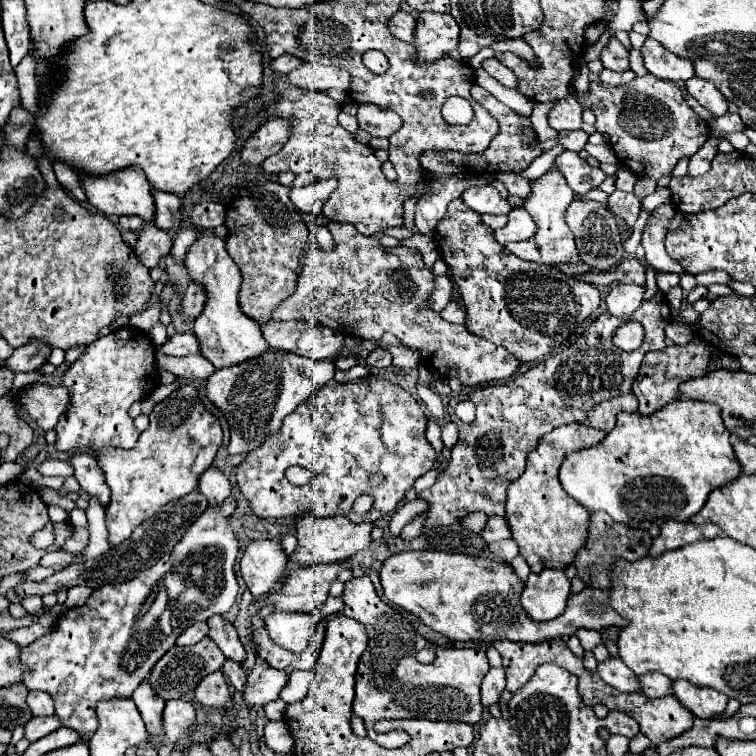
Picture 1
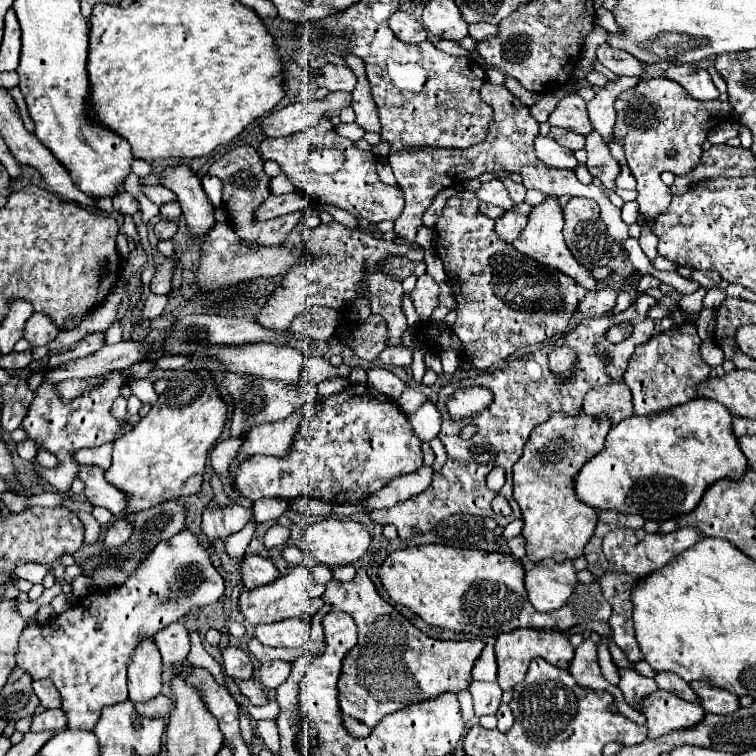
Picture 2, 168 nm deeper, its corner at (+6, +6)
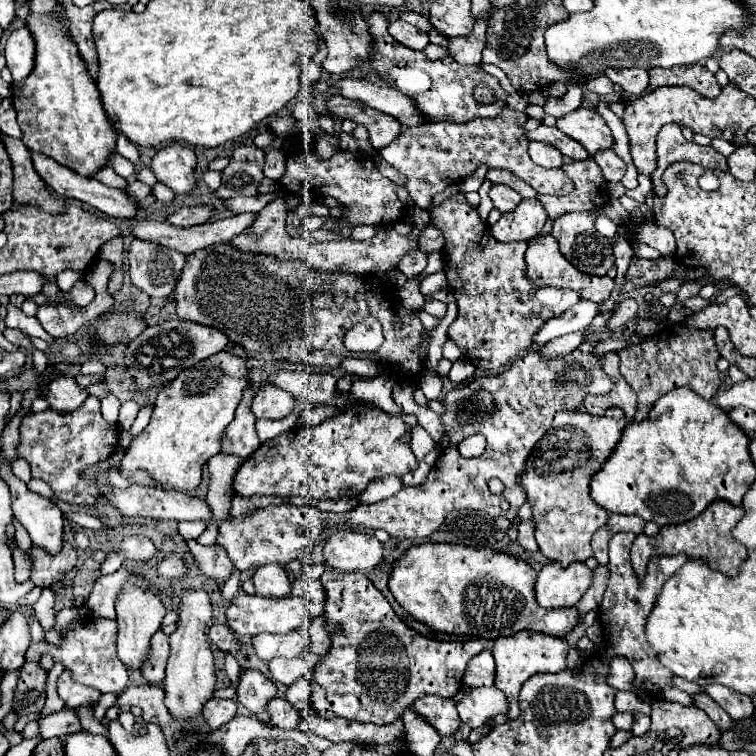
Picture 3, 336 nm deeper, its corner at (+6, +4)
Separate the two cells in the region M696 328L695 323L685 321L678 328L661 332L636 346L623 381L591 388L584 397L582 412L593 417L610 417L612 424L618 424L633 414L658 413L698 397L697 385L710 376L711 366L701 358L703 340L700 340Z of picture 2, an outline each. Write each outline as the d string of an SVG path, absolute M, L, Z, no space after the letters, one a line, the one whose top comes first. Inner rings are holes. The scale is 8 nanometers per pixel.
M685 321L678 328L661 332L636 346L623 376L623 382L632 394L635 414L646 416L658 413L698 397L697 385L710 376L711 366L701 358L703 340L700 340L696 328L695 323Z
M623 381L591 388L584 397L582 409L586 415L610 417L612 424L635 414L632 394Z

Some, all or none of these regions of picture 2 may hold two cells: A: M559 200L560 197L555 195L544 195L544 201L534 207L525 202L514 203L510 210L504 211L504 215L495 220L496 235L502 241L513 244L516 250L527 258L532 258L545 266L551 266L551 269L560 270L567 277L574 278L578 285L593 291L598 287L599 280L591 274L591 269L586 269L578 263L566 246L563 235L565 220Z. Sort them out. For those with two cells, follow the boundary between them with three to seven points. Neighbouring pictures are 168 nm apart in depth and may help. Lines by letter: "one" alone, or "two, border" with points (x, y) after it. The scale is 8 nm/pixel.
A: two, border (532, 207), (528, 212), (526, 224), (511, 243)

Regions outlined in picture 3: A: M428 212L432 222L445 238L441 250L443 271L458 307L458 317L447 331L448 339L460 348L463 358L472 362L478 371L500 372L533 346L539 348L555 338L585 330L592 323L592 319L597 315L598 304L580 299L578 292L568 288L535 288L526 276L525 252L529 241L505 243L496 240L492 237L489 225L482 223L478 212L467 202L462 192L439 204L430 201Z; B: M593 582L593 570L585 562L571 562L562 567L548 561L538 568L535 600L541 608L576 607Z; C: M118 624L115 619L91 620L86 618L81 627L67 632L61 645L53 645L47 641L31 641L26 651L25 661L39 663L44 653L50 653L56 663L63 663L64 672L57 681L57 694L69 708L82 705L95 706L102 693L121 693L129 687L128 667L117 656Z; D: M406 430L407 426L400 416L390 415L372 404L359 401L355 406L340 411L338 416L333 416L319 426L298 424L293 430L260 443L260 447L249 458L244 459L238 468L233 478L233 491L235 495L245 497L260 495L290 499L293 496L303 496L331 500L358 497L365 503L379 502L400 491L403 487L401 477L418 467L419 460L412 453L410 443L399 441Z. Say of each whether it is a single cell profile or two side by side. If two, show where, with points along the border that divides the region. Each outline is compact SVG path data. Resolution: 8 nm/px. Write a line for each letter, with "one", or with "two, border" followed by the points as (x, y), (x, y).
A: two, border (581, 299), (560, 315), (555, 315), (548, 319), (533, 334), (531, 340), (533, 345)
B: one
C: two, border (66, 670), (70, 672), (76, 681), (86, 686), (94, 687), (101, 693)
D: two, border (400, 477), (394, 474), (387, 474), (381, 478), (374, 479), (357, 496)

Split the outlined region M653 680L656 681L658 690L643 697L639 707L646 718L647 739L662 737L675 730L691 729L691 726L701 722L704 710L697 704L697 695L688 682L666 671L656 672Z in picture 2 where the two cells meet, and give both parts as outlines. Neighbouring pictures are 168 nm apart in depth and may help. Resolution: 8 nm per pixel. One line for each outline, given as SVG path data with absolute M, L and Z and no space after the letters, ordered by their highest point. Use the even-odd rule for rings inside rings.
M666 671L656 672L653 680L656 681L658 689L671 692L671 694L675 694L675 697L681 698L681 700L697 702L697 695L690 688L689 683L678 677L678 675Z
M662 689L643 697L639 710L646 718L647 739L662 737L675 730L691 729L704 716L704 710L697 702L681 700Z

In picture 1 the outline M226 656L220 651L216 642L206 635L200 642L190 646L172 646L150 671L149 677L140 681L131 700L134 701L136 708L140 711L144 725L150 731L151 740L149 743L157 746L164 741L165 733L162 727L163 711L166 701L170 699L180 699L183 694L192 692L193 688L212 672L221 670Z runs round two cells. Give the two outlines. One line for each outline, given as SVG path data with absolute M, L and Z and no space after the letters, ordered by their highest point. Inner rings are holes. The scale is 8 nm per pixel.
M206 635L200 642L190 646L172 646L150 671L148 681L150 681L152 688L156 693L159 693L160 697L164 697L165 701L170 699L180 699L183 694L192 692L193 688L204 679L205 676L209 676L212 672L221 670L226 656L220 651L220 647L216 645L216 642Z
M148 677L140 681L131 700L134 701L136 708L140 711L144 725L150 731L151 740L149 743L157 746L164 741L165 733L162 727L163 711L166 705L164 697L160 697L159 693L152 688Z

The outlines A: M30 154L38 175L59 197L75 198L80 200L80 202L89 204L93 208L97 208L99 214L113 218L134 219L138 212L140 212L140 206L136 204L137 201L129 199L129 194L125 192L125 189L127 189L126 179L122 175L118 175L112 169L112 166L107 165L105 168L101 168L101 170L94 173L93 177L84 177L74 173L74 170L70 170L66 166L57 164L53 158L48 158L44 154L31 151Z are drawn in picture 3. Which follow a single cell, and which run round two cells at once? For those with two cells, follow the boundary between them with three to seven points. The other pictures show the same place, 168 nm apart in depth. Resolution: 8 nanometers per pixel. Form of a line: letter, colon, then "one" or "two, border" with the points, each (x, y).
A: two, border (92, 177), (111, 187), (124, 189)

